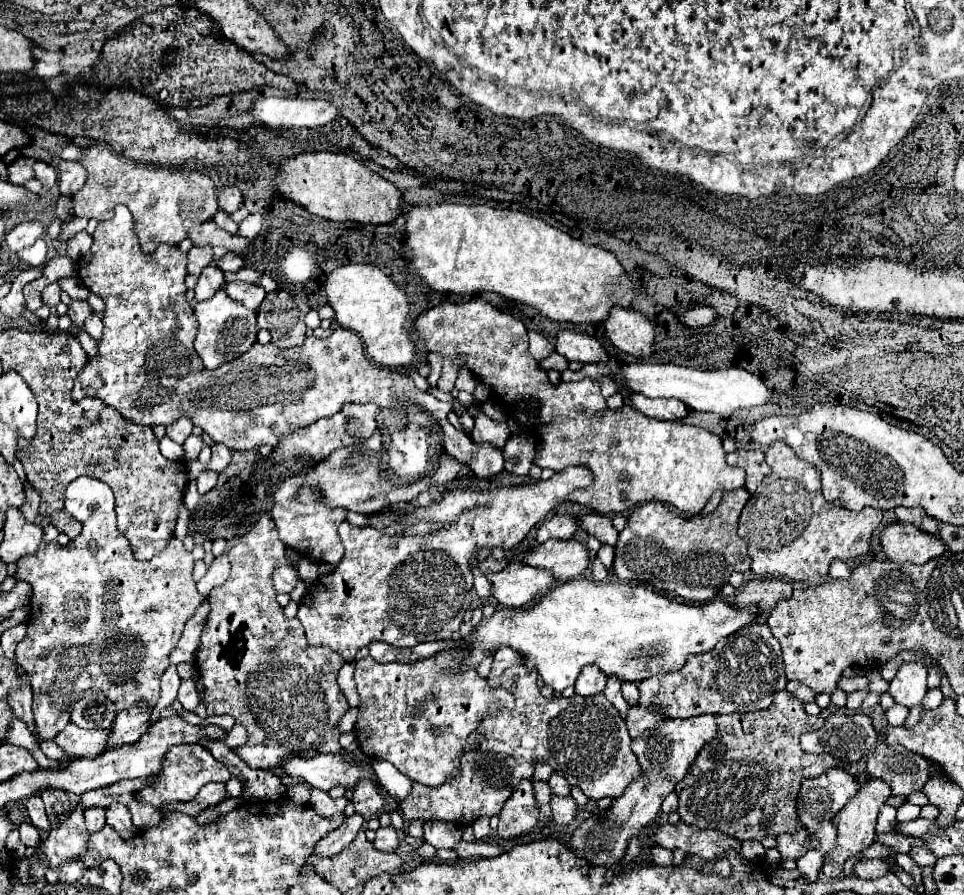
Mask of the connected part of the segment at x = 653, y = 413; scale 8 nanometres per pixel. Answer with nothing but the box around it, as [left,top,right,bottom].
[629,394,689,420]

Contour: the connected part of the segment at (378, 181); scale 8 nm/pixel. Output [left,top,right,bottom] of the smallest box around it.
[277,152,403,224]

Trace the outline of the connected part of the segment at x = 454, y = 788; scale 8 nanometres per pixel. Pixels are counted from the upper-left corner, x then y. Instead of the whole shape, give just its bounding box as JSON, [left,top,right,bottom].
[397,646,641,826]

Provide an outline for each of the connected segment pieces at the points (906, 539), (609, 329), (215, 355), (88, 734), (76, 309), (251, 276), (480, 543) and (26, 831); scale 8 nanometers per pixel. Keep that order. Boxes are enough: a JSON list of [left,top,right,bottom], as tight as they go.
[[881,522,947,564],[605,308,655,358],[195,288,257,370],[55,724,109,760],[69,300,93,328],[225,268,261,284],[297,466,593,662],[19,824,41,846]]

